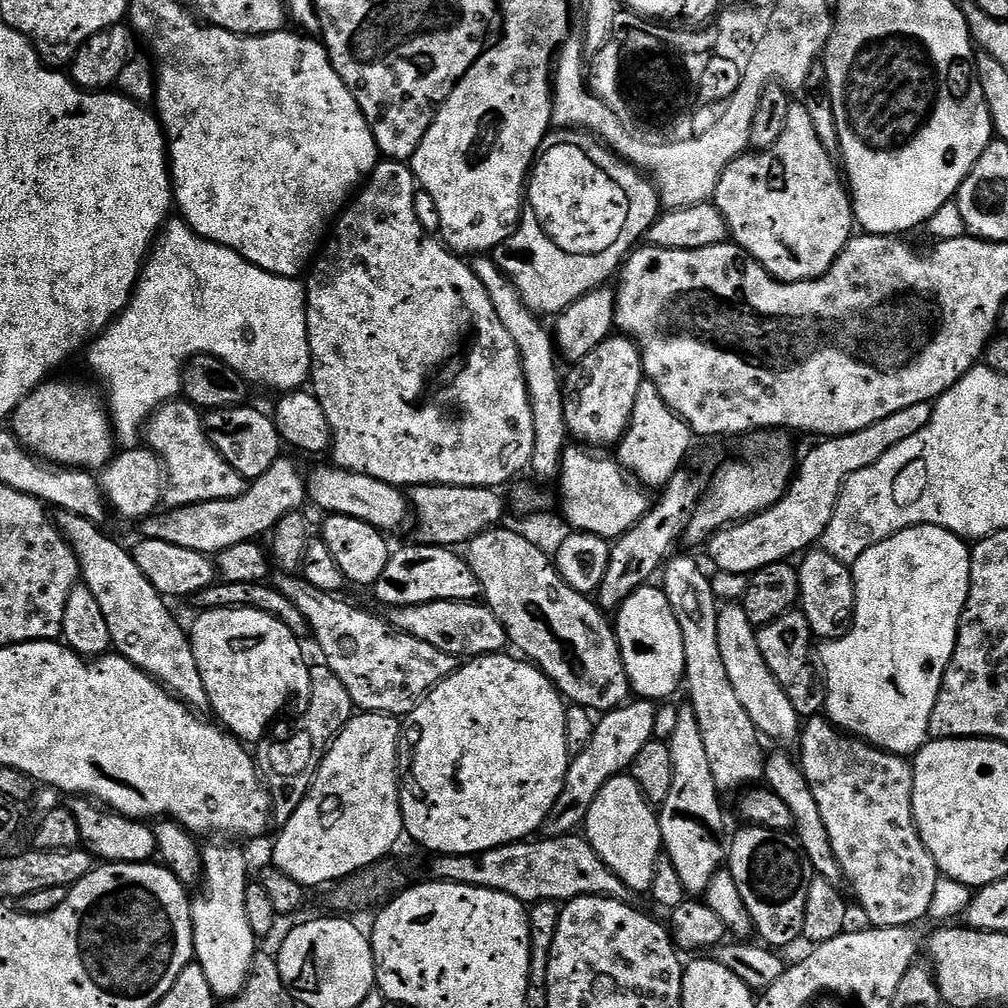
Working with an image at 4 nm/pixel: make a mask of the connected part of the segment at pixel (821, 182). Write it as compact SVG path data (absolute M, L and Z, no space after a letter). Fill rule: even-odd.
M793 102L790 106L790 114L786 114L786 130L782 130L782 138L778 138L778 142L763 150L749 151L726 166L714 193L714 203L735 244L753 256L775 280L787 284L817 280L826 274L854 235L849 189L837 161L828 153L826 146L818 142L810 110L806 110L803 102Z

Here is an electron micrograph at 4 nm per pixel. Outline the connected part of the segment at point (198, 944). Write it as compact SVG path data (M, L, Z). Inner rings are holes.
M220 842L224 844L212 844L209 848L203 849L202 855L204 858L204 878L199 885L198 891L195 893L192 900L192 937L194 938L194 946L192 951L194 953L195 963L202 966L202 971L206 973L206 979L210 982L210 990L221 1001L230 1000L236 996L242 989L244 989L244 983L248 980L248 972L252 968L252 959L256 957L258 951L258 938L254 934L254 930L250 930L250 921L246 919L246 890L250 883L250 877L248 877L248 860L244 857L244 852L240 848L235 848L235 843L232 842Z

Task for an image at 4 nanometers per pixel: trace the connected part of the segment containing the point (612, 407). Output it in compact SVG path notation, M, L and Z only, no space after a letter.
M613 334L604 340L586 358L571 365L572 373L564 380L564 409L569 426L596 424L604 432L604 440L612 446L619 445L624 431L634 414L634 397L638 386L646 379L640 351L636 344L623 334Z

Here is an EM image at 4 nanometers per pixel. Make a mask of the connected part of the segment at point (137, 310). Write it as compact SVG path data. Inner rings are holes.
M169 219L160 235L156 237L145 259L144 270L140 274L140 281L136 284L136 290L133 292L131 300L128 301L123 312L100 333L99 337L91 341L90 347L87 349L87 352L89 351L88 364L92 367L93 374L100 376L101 382L104 383L103 391L106 393L106 407L114 425L115 443L124 450L137 447L138 438L140 436L141 439L142 429L147 425L153 411L161 404L167 404L169 400L173 399L172 387L174 389L177 387L178 377L181 375L184 365L194 356L218 358L253 385L264 383L268 388L284 388L280 390L303 389L309 383L312 371L312 355L308 345L308 323L306 322L307 309L306 288L299 279L270 274L266 270L254 266L250 261L242 259L234 250L216 244L213 240L202 238L190 225L185 224L183 219Z

